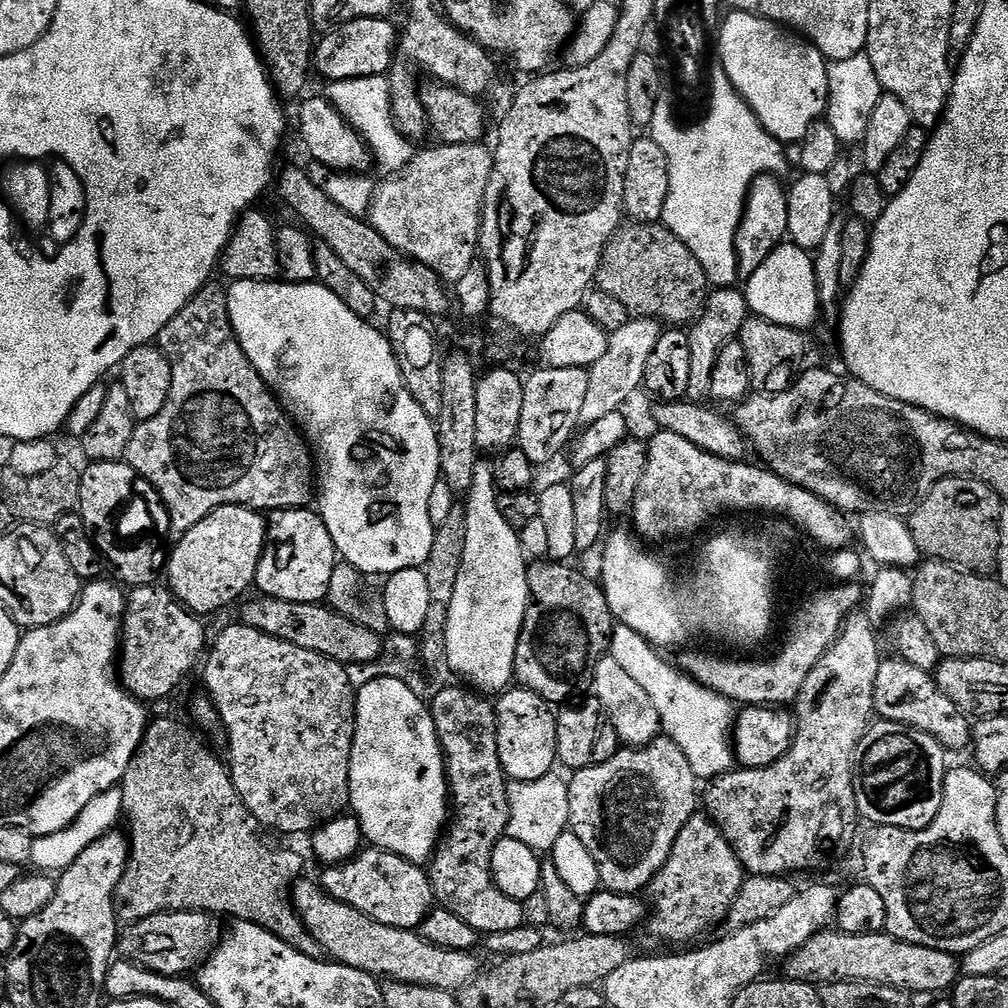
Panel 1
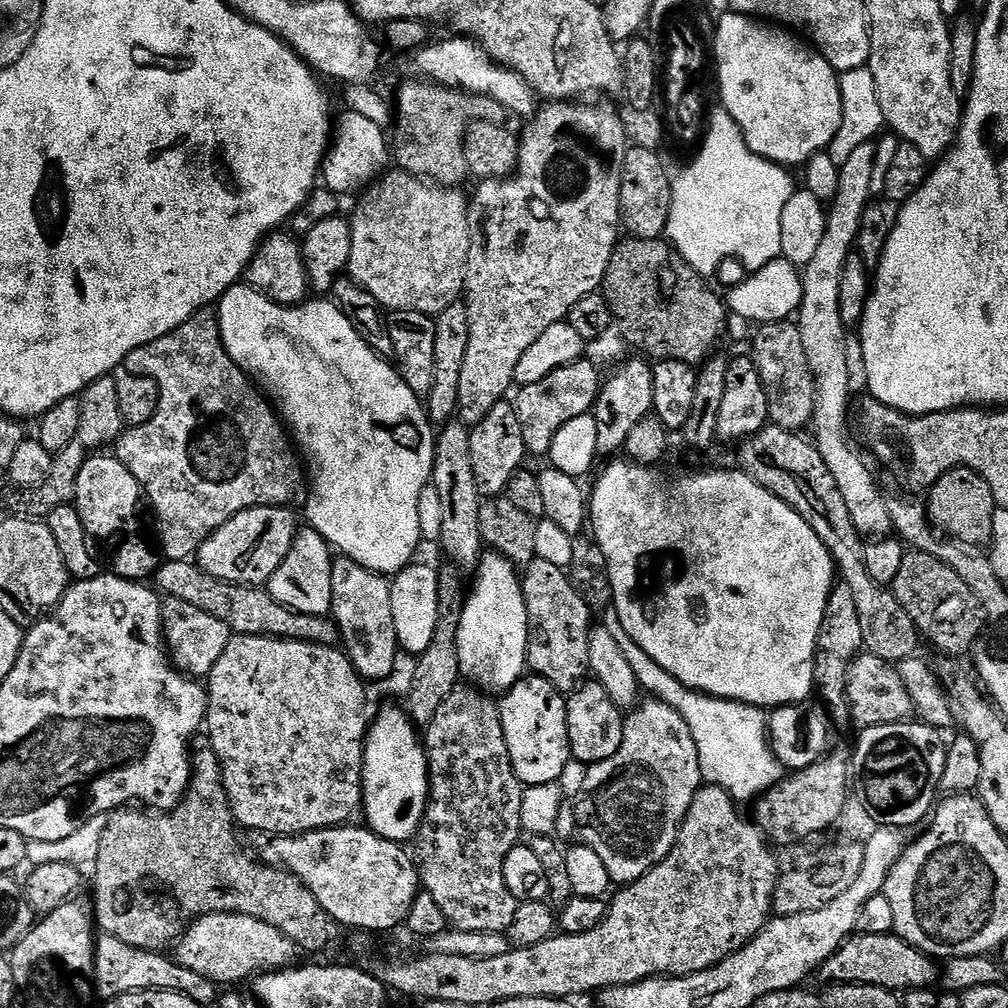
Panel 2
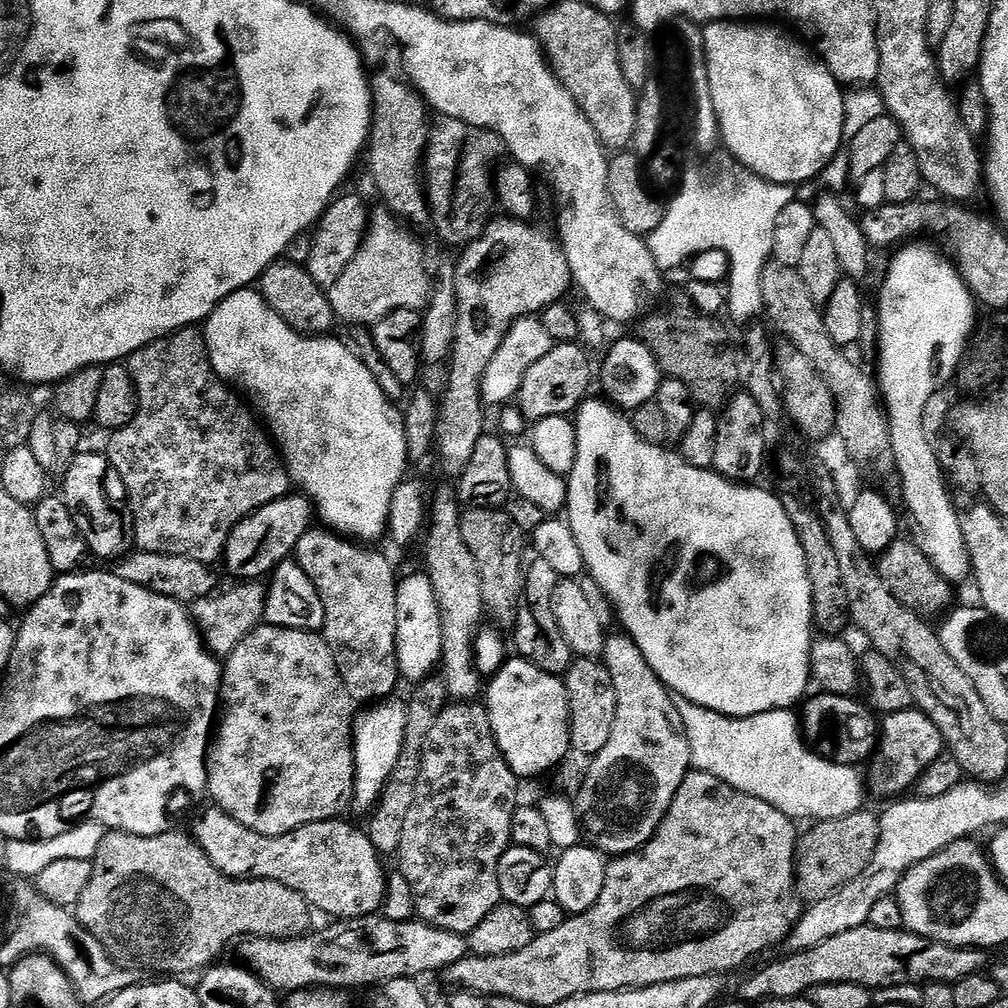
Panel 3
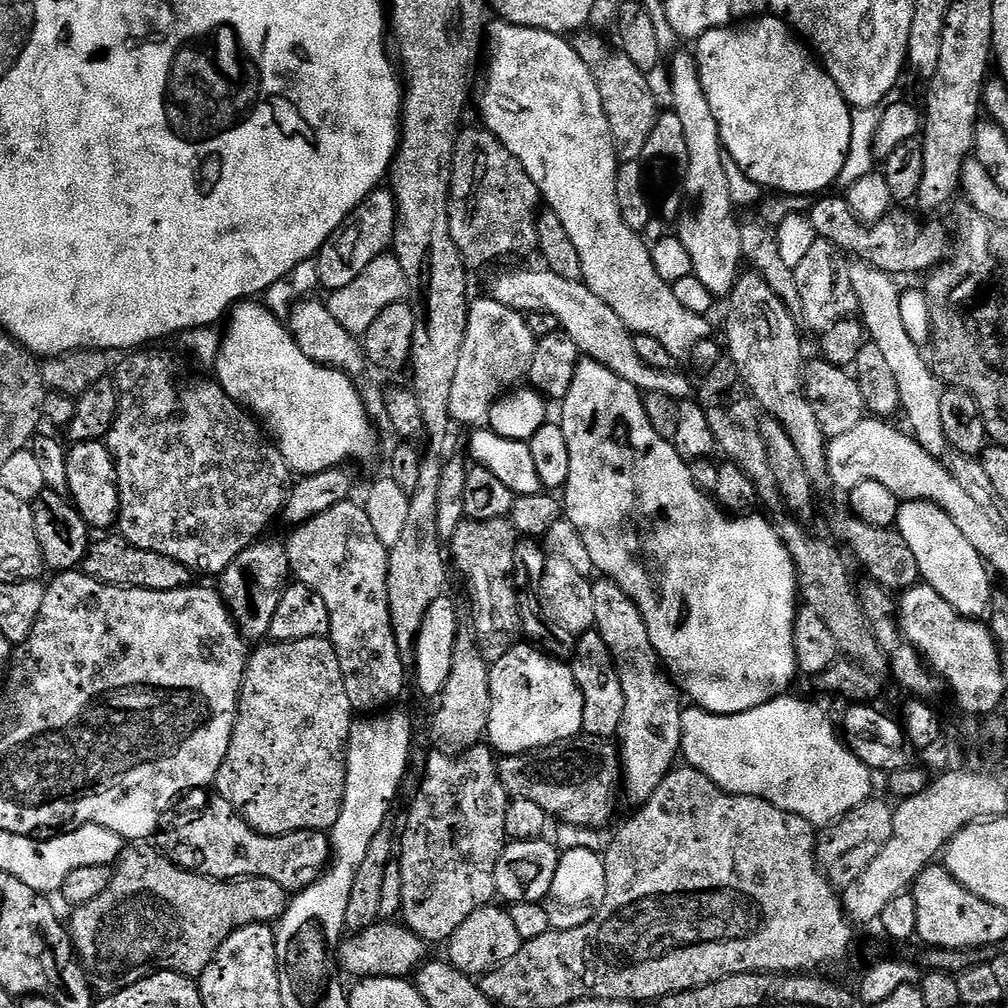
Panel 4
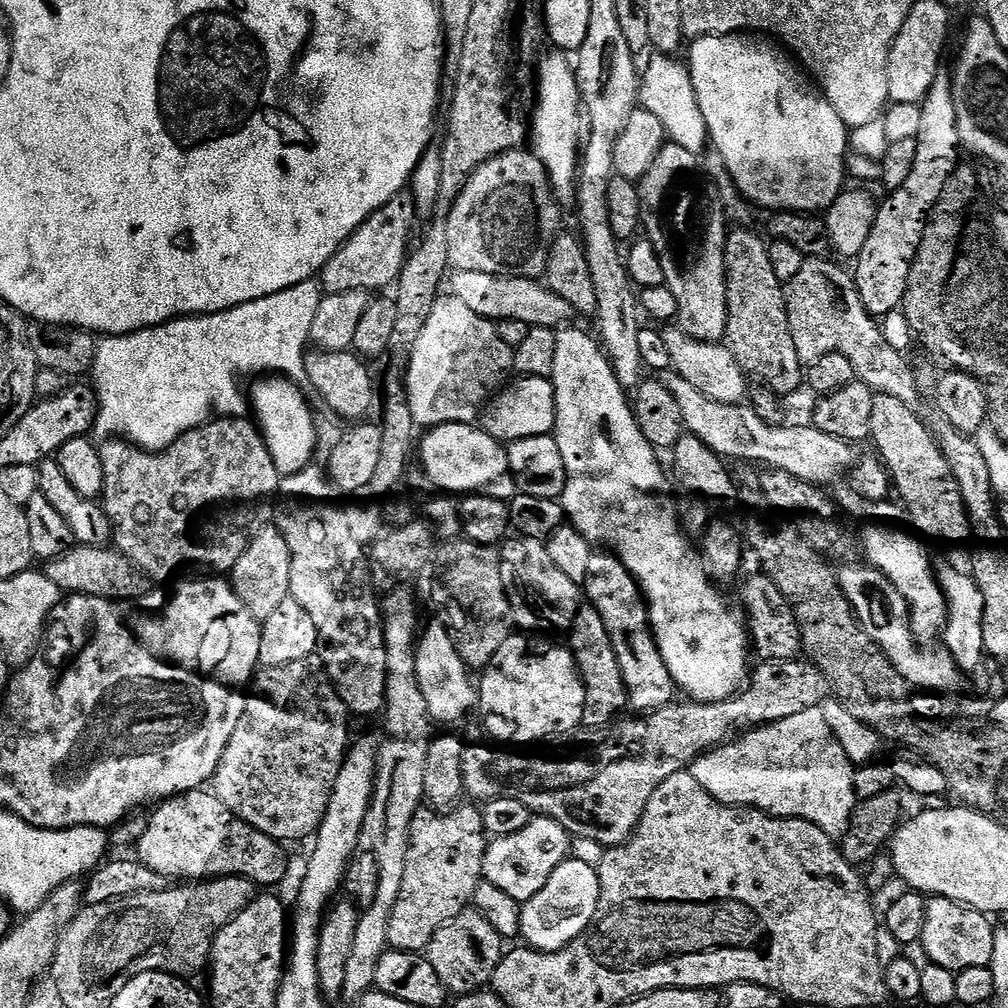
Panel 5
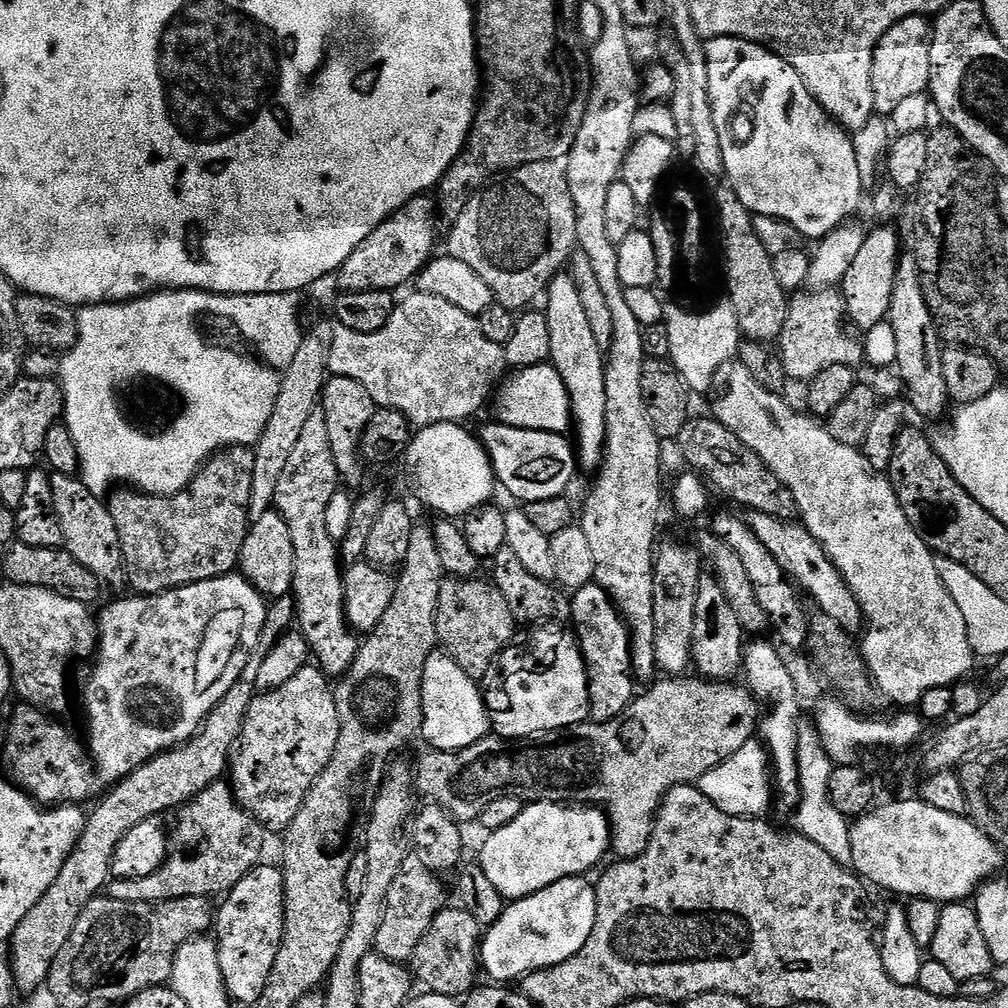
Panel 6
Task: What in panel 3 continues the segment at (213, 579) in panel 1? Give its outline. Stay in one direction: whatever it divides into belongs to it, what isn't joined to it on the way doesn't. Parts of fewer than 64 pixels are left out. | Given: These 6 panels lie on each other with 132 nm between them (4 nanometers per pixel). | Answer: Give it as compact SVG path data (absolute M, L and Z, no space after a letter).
M289 494L278 498L237 522L224 547L222 564L228 567L229 574L237 581L259 581L275 572L282 561L295 553L302 534L306 534L313 524L314 509L307 496Z

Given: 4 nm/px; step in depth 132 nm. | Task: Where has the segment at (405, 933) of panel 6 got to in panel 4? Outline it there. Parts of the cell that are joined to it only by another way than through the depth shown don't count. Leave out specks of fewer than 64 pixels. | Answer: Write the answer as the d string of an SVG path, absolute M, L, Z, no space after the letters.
M477 746L459 754L435 751L429 754L424 764L420 789L412 800L404 833L398 836L398 908L402 913L402 923L432 946L439 940L440 943L447 942L454 930L458 930L458 926L462 926L462 922L474 914L474 910L493 903L496 896L496 867L506 847L506 810L510 799L500 782L498 760L491 747Z

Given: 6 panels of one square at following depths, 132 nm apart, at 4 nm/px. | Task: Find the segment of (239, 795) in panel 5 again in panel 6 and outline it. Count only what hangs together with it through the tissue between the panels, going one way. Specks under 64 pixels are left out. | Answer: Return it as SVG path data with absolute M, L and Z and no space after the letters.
M319 667L298 670L290 682L257 694L230 757L230 785L237 802L266 829L287 829L311 784L333 761L339 732L334 688Z

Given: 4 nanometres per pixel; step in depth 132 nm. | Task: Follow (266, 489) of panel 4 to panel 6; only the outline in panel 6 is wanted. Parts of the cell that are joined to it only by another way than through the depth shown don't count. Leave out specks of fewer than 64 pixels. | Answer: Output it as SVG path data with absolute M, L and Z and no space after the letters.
M251 447L225 448L197 472L185 491L174 496L149 496L136 490L116 490L124 492L113 491L107 497L106 505L121 540L126 580L137 588L137 593L157 596L159 592L168 592L172 588L229 575L239 565L242 542L250 527L255 461L256 454Z

